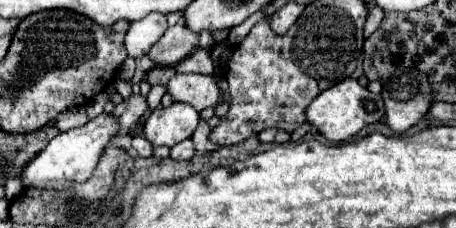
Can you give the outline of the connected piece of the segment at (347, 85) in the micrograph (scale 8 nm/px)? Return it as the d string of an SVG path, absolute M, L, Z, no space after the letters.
M344 79L338 85L322 91L318 97L312 99L312 103L306 109L306 119L310 125L318 129L326 139L330 141L348 141L354 137L360 129L364 129L370 123L376 123L384 117L384 105L382 97L370 93L366 87L362 87L356 79Z

